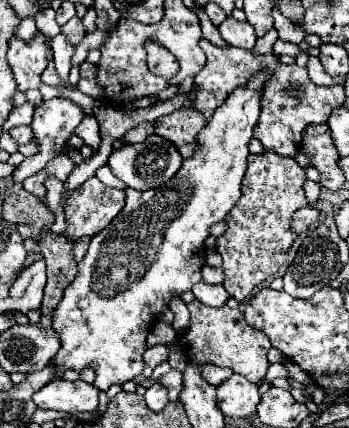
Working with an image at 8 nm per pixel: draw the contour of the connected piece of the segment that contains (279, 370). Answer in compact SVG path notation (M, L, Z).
M277 362L277 364L271 364L269 366L269 372L267 372L267 382L273 382L275 378L287 378L287 380L291 380L289 372L285 370L285 366L281 362Z

